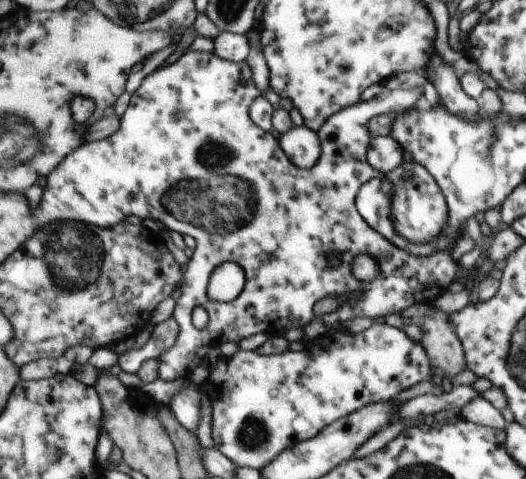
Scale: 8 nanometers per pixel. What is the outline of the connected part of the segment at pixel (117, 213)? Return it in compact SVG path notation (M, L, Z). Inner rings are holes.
M188 50L180 55L180 57L171 65L167 67L158 67L150 74L146 75L140 82L137 90L130 96L129 104L125 109L123 115L119 118L120 125L116 132L113 132L111 136L106 137L104 140L96 142L83 142L74 152L71 152L65 159L47 176L46 186L43 188L42 198L35 208L35 215L38 219L38 228L49 225L55 225L57 222L65 222L67 220L82 221L84 224L97 225L98 228L110 228L114 226L117 221L123 221L125 217L139 217L139 219L155 219L155 221L161 221L167 229L171 231L177 231L179 234L190 235L195 241L195 247L191 257L186 263L185 272L182 273L181 282L181 295L174 301L174 310L172 311L173 319L178 323L178 329L176 332L176 338L174 344L166 351L163 352L158 358L158 377L163 381L173 381L173 379L187 378L193 367L199 366L201 359L205 357L205 354L209 349L213 347L220 347L225 342L235 342L236 344L243 337L249 337L249 335L255 335L255 333L266 332L269 335L269 331L286 331L288 329L303 329L307 324L313 321L314 307L319 299L323 299L325 296L345 296L346 301L341 304L333 313L325 314L320 317L320 322L324 325L325 332L338 332L341 330L340 323L343 321L349 321L354 317L369 317L369 319L377 319L377 317L385 317L385 315L391 315L391 313L398 313L409 305L415 305L415 303L421 303L421 305L427 305L433 307L433 301L437 301L437 297L445 297L445 293L449 293L449 285L453 285L453 281L457 281L457 273L461 273L461 261L457 260L457 253L453 253L452 248L445 248L442 250L435 250L428 256L416 256L405 250L400 250L397 246L394 246L389 240L385 239L376 230L372 230L363 218L356 211L354 204L354 197L356 191L360 185L365 182L369 182L372 179L387 179L393 183L393 197L391 197L391 215L393 215L393 227L395 231L403 236L406 240L413 243L420 244L428 242L433 238L436 238L441 231L441 227L446 220L446 203L441 193L441 190L434 183L433 178L429 175L429 172L417 162L407 161L401 162L396 168L390 170L385 175L378 172L374 168L371 168L365 160L365 151L367 145L369 145L369 133L368 133L368 121L372 117L378 116L384 113L393 112L405 112L418 104L422 104L422 90L421 87L411 90L389 90L383 88L383 90L367 101L358 101L355 105L347 106L340 109L333 115L330 115L321 125L319 131L322 132L322 147L321 155L315 164L311 168L299 168L297 165L289 161L287 155L283 155L284 151L279 149L279 144L269 132L259 129L248 116L248 107L251 102L260 94L260 90L256 88L254 81L252 80L252 70L247 63L243 62L230 62L222 60L213 54L207 52L198 52L197 50ZM242 79L244 85L238 85L237 81ZM408 171L411 178L408 181L403 179L403 173ZM332 253L338 253L339 265L336 268L327 269L325 265L325 259ZM357 254L365 254L370 258L373 258L378 265L378 272L375 277L370 280L359 281L353 277L351 271L352 259ZM223 262L235 262L241 266L243 270L246 282L244 283L241 293L230 302L214 302L207 297L206 285L213 271L218 265ZM351 292L357 292L358 295L355 298L350 297ZM199 305L203 307L208 315L207 326L202 330L196 329L191 324L191 309Z

